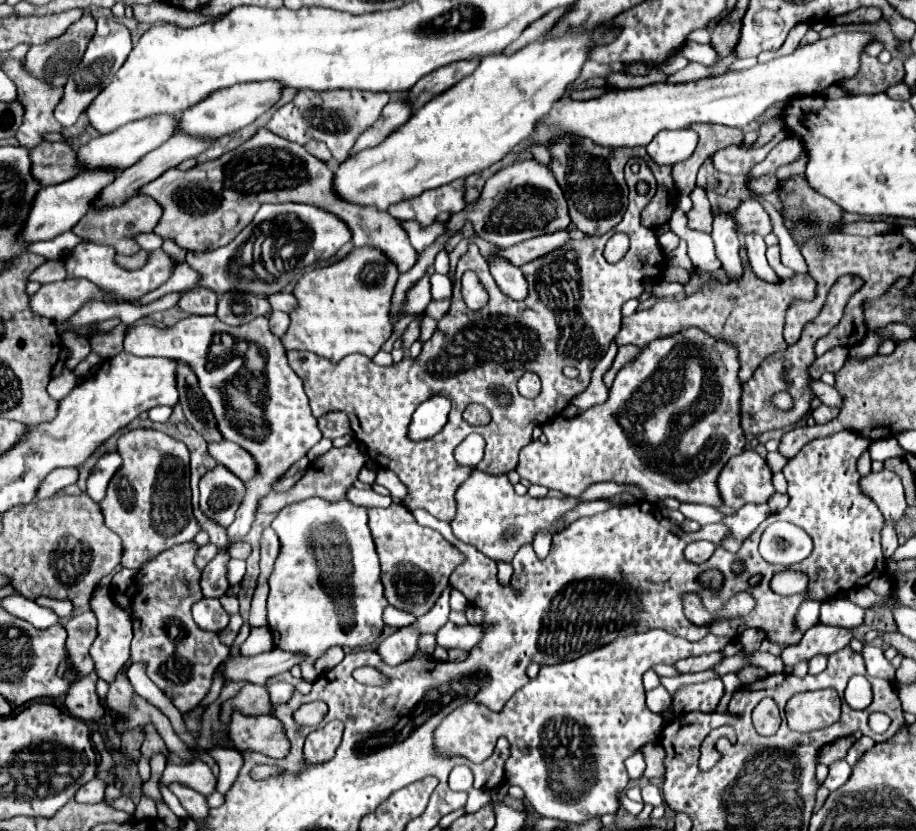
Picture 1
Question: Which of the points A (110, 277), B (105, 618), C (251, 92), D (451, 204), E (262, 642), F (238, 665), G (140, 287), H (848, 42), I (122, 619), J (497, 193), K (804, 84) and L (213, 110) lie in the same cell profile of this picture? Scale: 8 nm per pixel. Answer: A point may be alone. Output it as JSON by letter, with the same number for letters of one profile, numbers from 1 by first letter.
{"A":1,"B":2,"C":3,"D":4,"E":5,"F":6,"G":1,"H":7,"I":2,"J":8,"K":7,"L":3}

